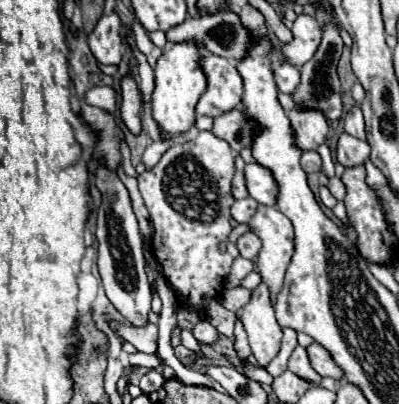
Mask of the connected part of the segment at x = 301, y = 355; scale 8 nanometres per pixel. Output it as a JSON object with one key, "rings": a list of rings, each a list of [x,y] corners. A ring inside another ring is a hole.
{"rings":[[[295,347],[295,351],[289,357],[289,371],[293,371],[295,375],[311,381],[313,385],[317,385],[321,381],[321,375],[317,375],[311,365],[309,365],[309,357],[307,351],[303,347]]]}

